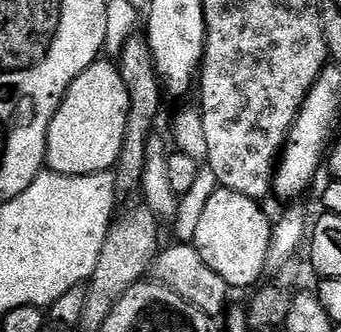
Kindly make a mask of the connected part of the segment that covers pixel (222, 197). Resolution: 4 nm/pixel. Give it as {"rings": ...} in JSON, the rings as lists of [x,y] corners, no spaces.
{"rings":[[[218,186],[200,215],[192,245],[199,258],[203,258],[203,262],[207,262],[207,266],[211,266],[211,270],[215,270],[215,274],[219,274],[219,278],[223,278],[230,289],[249,288],[262,279],[260,276],[267,265],[273,224],[271,216],[269,220],[261,207],[258,201],[247,198],[247,194],[235,194],[235,190]]]}

